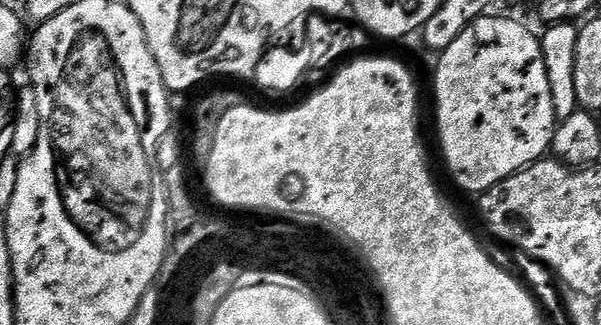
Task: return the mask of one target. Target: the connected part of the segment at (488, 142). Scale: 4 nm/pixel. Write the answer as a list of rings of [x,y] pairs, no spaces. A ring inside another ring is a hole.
[[[485,16],[474,20],[450,48],[446,48],[439,55],[440,63],[436,66],[436,126],[440,129],[440,146],[444,149],[444,158],[448,161],[448,170],[452,178],[464,190],[469,190],[473,196],[479,196],[489,190],[494,184],[506,180],[511,174],[517,174],[531,166],[533,162],[541,161],[551,151],[552,137],[558,125],[558,119],[554,112],[554,96],[550,96],[550,76],[546,76],[546,60],[542,56],[540,39],[534,33],[531,34],[520,22],[512,18],[492,18]]]

